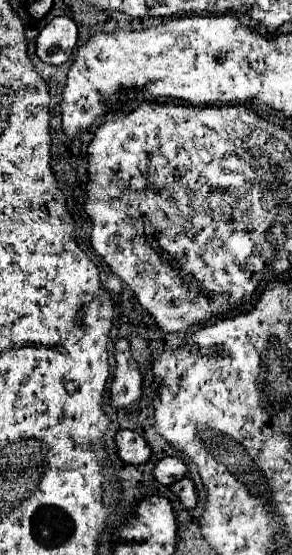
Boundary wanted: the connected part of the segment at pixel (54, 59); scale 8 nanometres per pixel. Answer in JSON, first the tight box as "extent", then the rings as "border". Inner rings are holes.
{"extent":[37,16,79,66],"border":[[[59,16],[47,22],[37,38],[37,56],[53,66],[67,62],[77,46],[79,30],[75,20]]]}

